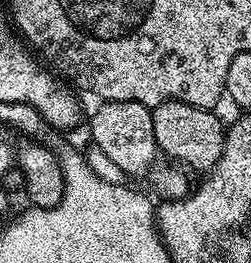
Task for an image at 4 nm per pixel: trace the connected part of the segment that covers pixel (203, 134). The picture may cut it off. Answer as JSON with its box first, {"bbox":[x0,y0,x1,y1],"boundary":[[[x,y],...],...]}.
{"bbox":[152,99,226,173],"boundary":[[[169,99],[167,103],[161,103],[153,108],[152,129],[156,133],[156,145],[159,152],[179,163],[179,168],[187,172],[202,171],[209,173],[220,161],[226,133],[224,123],[214,116],[215,112],[209,107],[197,107],[181,103],[175,99]]]}

